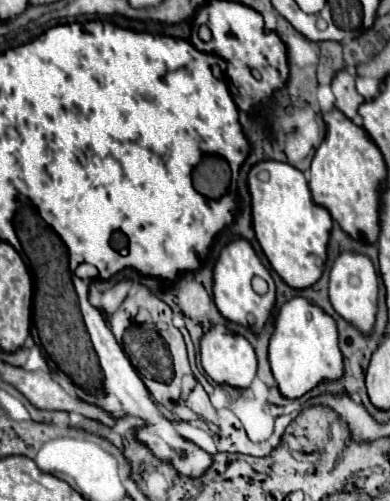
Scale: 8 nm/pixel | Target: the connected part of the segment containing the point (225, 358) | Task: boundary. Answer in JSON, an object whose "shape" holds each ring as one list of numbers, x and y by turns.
{"shape":[[214,326,200,340,202,368,208,378,216,384,226,384,232,388,248,388,256,378,256,354,244,336,232,334,226,326]]}

